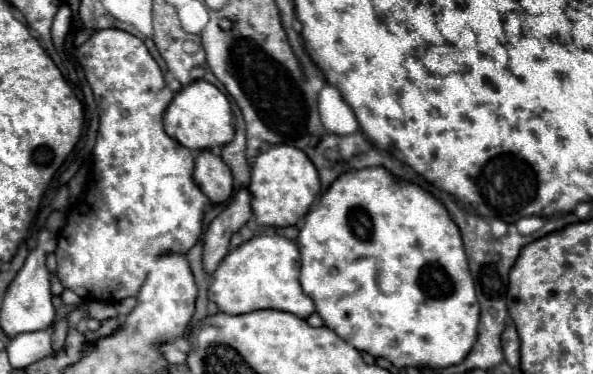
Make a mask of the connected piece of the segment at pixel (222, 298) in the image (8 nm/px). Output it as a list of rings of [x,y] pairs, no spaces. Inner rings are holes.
[[[259,234],[231,250],[213,274],[209,300],[213,300],[225,314],[247,314],[273,308],[307,318],[315,312],[313,300],[299,284],[299,248],[293,240],[279,234]]]

